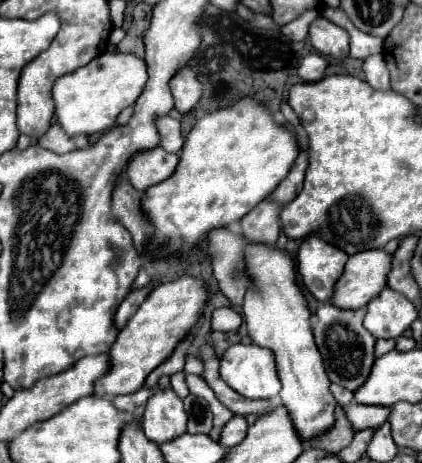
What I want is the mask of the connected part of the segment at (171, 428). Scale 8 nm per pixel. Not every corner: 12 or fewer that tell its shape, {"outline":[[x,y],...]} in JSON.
{"outline":[[172,388],[156,390],[142,416],[158,446],[186,432],[186,412]]}

